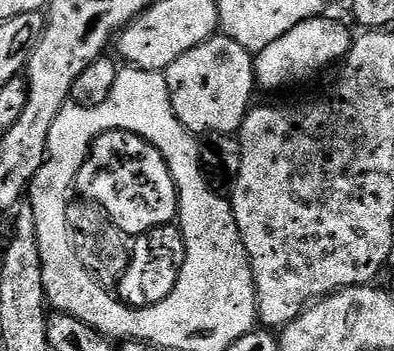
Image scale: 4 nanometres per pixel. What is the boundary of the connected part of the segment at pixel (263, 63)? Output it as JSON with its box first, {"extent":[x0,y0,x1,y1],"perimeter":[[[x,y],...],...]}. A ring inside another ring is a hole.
{"extent":[255,16,354,91],"perimeter":[[[317,16],[298,24],[290,32],[286,32],[286,36],[274,40],[274,44],[270,44],[255,55],[256,84],[261,91],[263,89],[280,90],[283,86],[292,86],[295,82],[304,82],[307,78],[314,77],[319,70],[326,69],[327,66],[333,65],[332,67],[335,67],[337,63],[347,56],[348,50],[352,47],[354,41],[353,35],[348,35],[348,30],[342,23],[331,22],[330,19],[324,17]]]}

